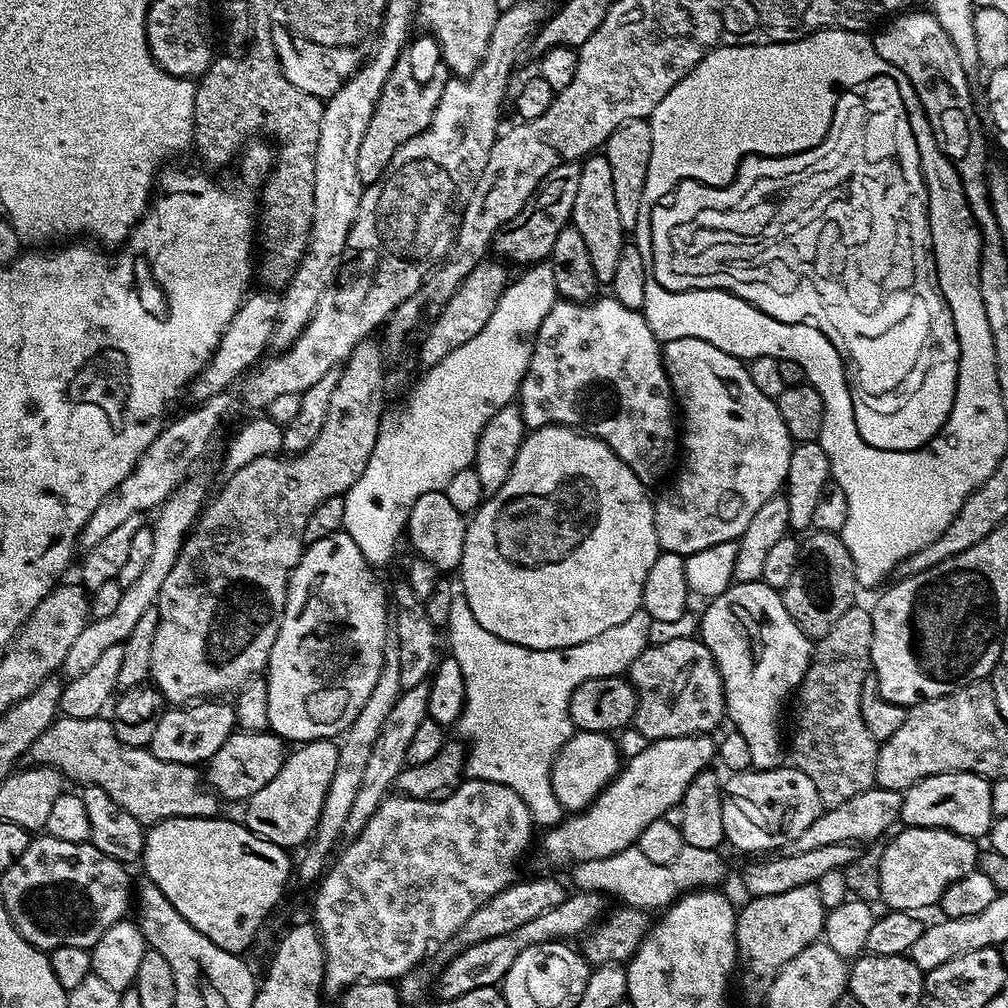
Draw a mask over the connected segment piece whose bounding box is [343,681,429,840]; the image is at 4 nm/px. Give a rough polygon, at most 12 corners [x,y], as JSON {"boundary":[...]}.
{"boundary":[[429,683],[401,691],[382,724],[343,827],[365,828],[427,719]]}

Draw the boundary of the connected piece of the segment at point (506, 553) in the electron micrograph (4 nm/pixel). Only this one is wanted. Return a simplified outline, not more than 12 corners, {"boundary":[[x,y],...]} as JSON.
{"boundary":[[531,429],[471,513],[478,626],[554,650],[641,611],[654,504],[597,436]]}

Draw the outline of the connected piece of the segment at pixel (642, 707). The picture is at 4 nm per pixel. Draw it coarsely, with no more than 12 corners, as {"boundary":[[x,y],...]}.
{"boundary":[[703,640],[649,643],[626,676],[645,741],[715,733],[724,683]]}

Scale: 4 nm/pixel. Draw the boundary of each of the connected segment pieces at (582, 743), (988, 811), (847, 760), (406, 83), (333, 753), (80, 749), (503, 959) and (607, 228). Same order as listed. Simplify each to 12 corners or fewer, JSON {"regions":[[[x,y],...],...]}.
{"regions":[[[577,731],[552,763],[565,813],[583,812],[620,771],[607,732]],[[934,774],[902,792],[900,820],[984,838],[992,784]],[[872,613],[815,641],[790,760],[824,808],[876,784]],[[415,37],[382,86],[358,178],[430,126],[450,78],[436,37]],[[335,739],[309,740],[246,802],[255,836],[307,845],[322,814]],[[61,715],[32,766],[106,790],[145,826],[216,818],[199,767],[126,746],[111,719]],[[577,891],[526,926],[461,948],[440,972],[439,999],[497,987],[522,950],[571,941],[605,915]],[[610,162],[580,164],[570,224],[599,283],[611,285],[626,243]]]}

